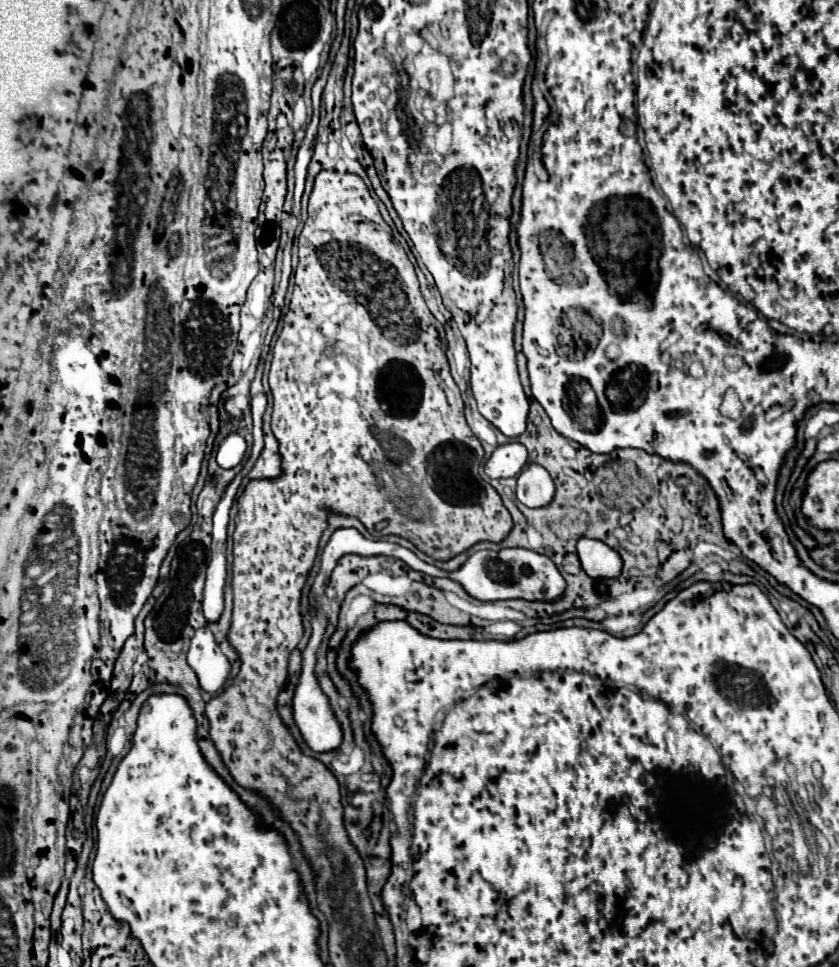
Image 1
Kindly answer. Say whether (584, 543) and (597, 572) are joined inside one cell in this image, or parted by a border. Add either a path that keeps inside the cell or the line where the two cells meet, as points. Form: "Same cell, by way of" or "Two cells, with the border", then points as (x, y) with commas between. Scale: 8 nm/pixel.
Same cell, by way of (587, 559)

